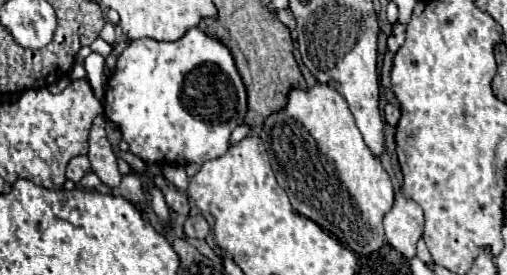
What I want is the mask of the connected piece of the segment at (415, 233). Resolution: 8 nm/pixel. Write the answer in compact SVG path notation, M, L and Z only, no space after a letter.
M400 188L392 208L384 214L384 230L388 242L406 258L412 258L416 254L416 242L422 236L422 226L422 208L414 200L406 198L404 190Z

